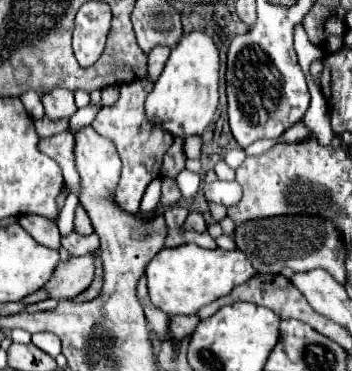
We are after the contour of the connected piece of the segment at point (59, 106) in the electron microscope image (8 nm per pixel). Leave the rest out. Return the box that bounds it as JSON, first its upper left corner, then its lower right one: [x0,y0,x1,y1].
[42,88,78,120]

